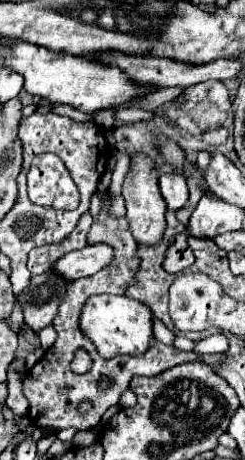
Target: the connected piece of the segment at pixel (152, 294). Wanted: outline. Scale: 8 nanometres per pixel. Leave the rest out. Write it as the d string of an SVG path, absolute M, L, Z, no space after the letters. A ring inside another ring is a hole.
M167 211L167 229L165 229L165 233L163 233L163 241L159 243L159 245L153 245L153 247L147 247L147 245L139 245L137 243L137 253L139 253L139 275L135 275L135 283L127 289L127 297L131 297L131 299L137 299L137 301L141 301L143 305L147 305L149 309L151 309L151 313L153 313L153 317L155 319L161 319L175 335L183 335L183 337L189 337L189 339L193 339L193 341L201 341L206 337L213 335L214 333L219 332L219 329L210 328L203 332L183 332L179 331L179 329L175 329L175 325L171 325L171 317L169 317L169 311L167 311L167 305L169 305L169 285L173 283L173 279L177 277L177 275L171 275L171 273L167 273L163 267L161 267L161 263L163 263L163 259L165 259L165 251L167 251L167 243L169 243L169 239L171 239L171 235L175 235L175 233L181 233L185 227L177 221L177 217L175 217L175 213L173 211Z

